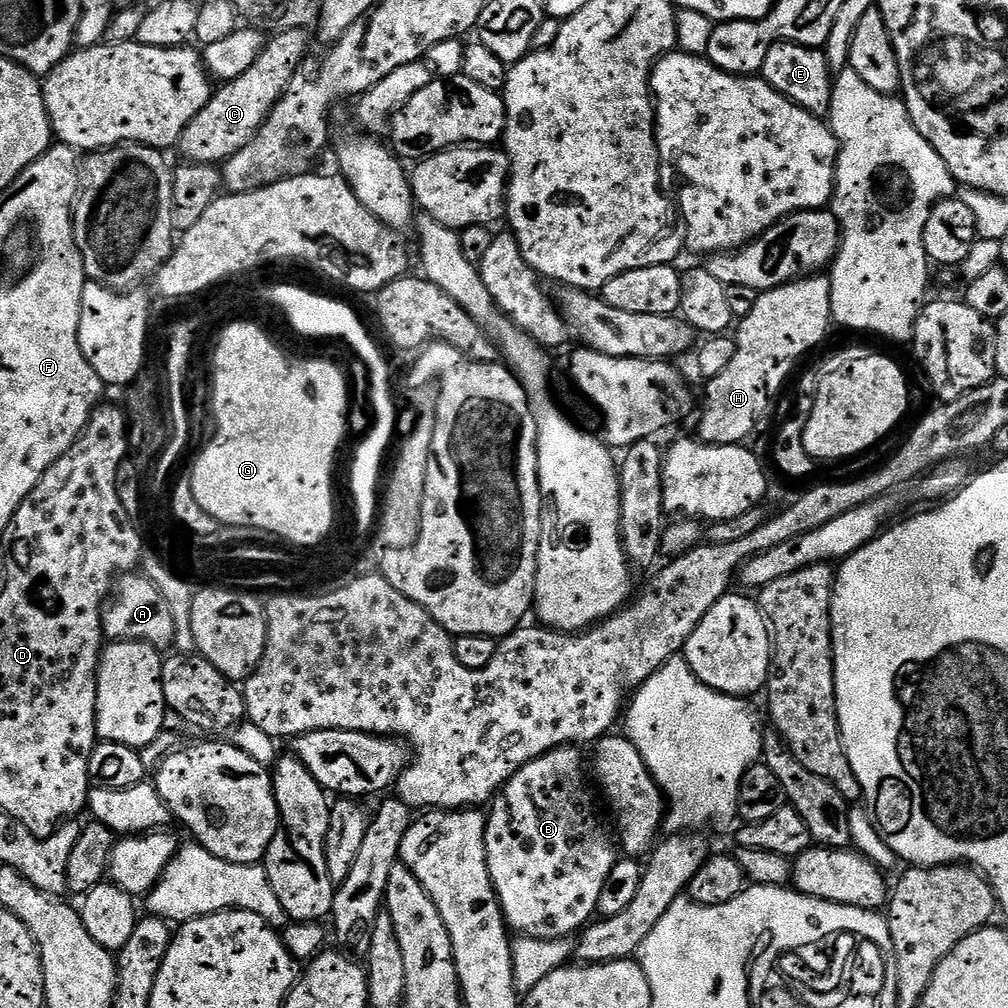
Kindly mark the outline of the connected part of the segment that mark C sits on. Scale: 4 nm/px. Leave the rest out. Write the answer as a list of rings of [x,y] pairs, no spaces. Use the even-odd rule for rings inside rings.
[[[286,28],[275,35],[265,43],[254,66],[250,66],[246,74],[221,83],[213,91],[207,106],[182,130],[178,152],[184,155],[185,161],[220,166],[252,141],[278,98],[282,98],[286,86],[290,86],[290,78],[301,71],[300,59],[308,52],[309,33],[305,29]]]

